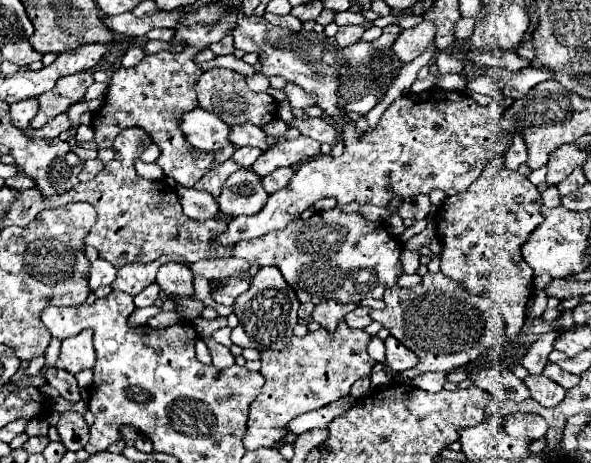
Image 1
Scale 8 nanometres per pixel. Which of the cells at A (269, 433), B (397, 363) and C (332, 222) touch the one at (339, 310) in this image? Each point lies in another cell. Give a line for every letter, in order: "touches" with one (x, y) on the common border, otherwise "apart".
A: touches (335, 326)
B: apart
C: touches (338, 300)

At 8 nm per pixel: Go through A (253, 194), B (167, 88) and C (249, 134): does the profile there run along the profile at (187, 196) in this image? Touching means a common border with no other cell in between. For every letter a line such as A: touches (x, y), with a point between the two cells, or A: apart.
A: touches (217, 207)
B: touches (185, 187)
C: apart

